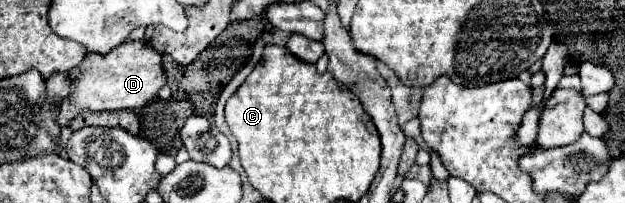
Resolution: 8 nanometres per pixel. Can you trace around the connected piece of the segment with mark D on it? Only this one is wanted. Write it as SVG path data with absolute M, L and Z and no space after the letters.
M131 40L123 42L117 50L111 50L109 54L89 52L85 56L85 60L81 62L81 66L73 68L73 76L75 76L73 90L71 90L69 98L65 100L65 106L71 104L71 116L81 110L135 110L135 108L145 106L165 86L161 54L155 52L151 46L147 46L145 42L131 42Z

